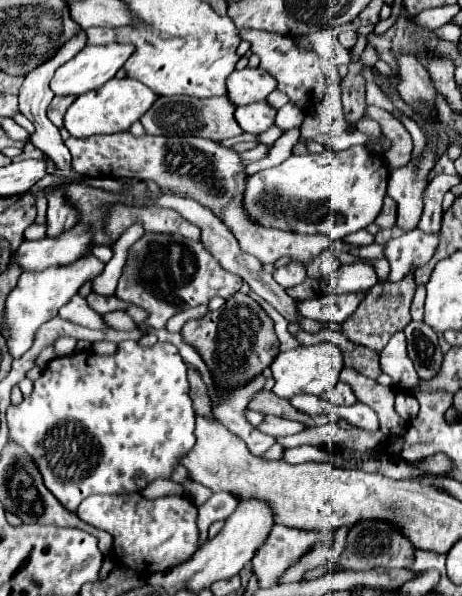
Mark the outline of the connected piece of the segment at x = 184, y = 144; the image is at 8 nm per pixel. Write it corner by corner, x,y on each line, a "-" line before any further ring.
129,132
107,134
107,136
89,136
89,138
67,138
69,152
73,156
73,168
79,174
89,178
137,178
153,180
163,190
171,190
179,196
193,198
203,206
211,208
215,216
233,232
239,240
243,252
253,254
261,264
273,264
281,256
289,256
297,262
309,262
325,248
331,246
331,240
323,234
297,234
297,232
279,232
263,228
251,222
241,206
243,188
247,176
243,174
243,164
237,152
223,148
217,142
195,138
195,136
141,136
135,138

